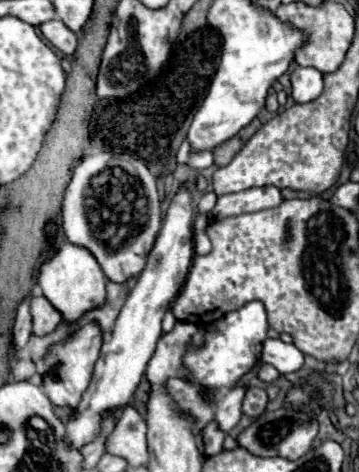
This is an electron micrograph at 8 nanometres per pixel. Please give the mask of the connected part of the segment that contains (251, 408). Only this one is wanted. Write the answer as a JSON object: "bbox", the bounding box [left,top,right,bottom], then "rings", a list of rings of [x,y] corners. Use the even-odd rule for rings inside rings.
{"bbox":[242,386,268,418],"rings":[[[248,386],[246,394],[244,394],[244,402],[242,402],[242,412],[250,418],[258,418],[264,412],[266,402],[268,402],[268,396],[262,388]]]}

